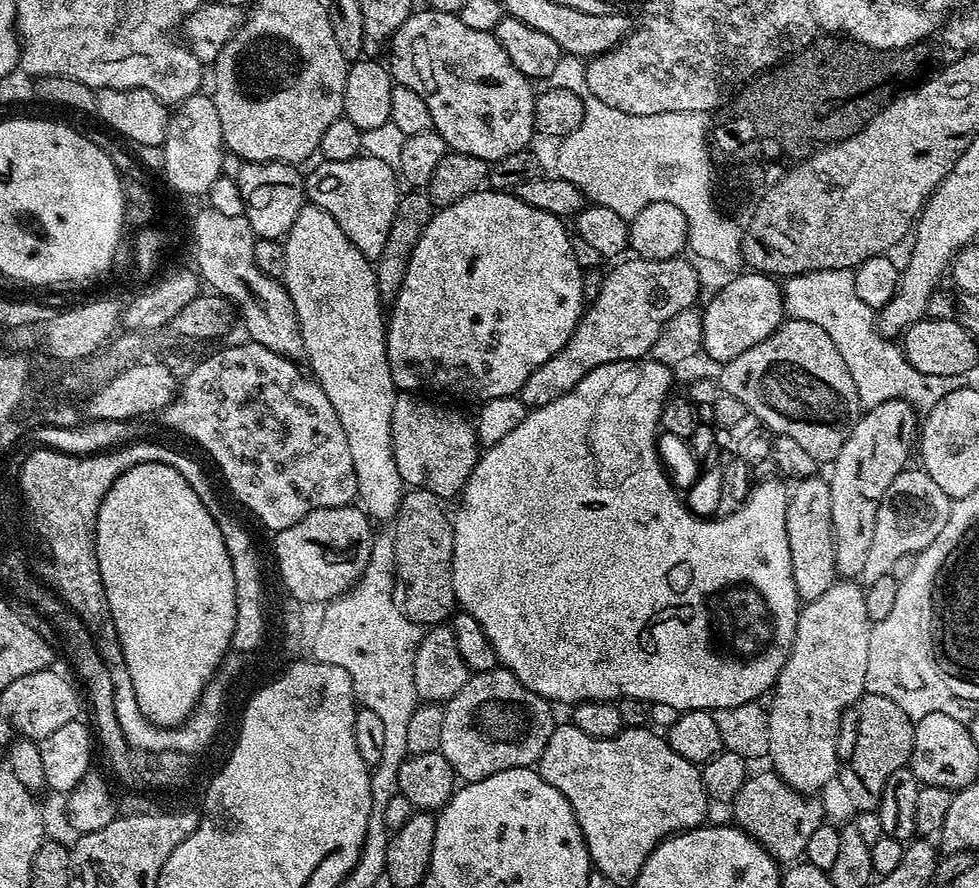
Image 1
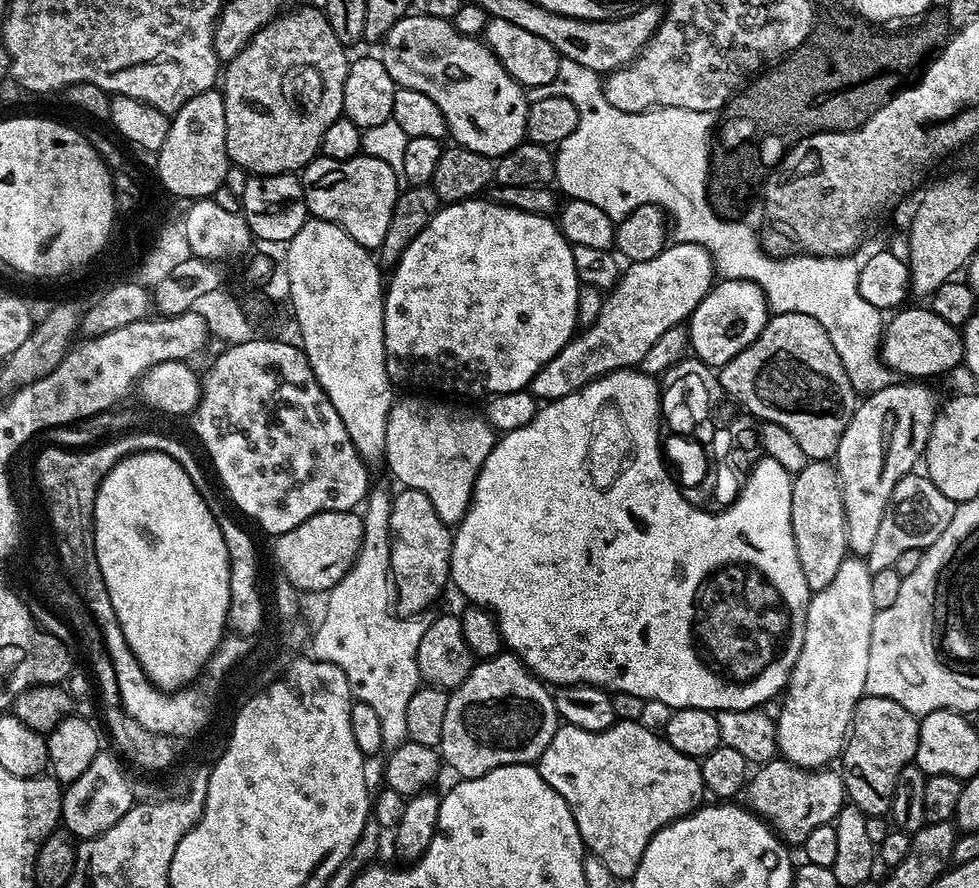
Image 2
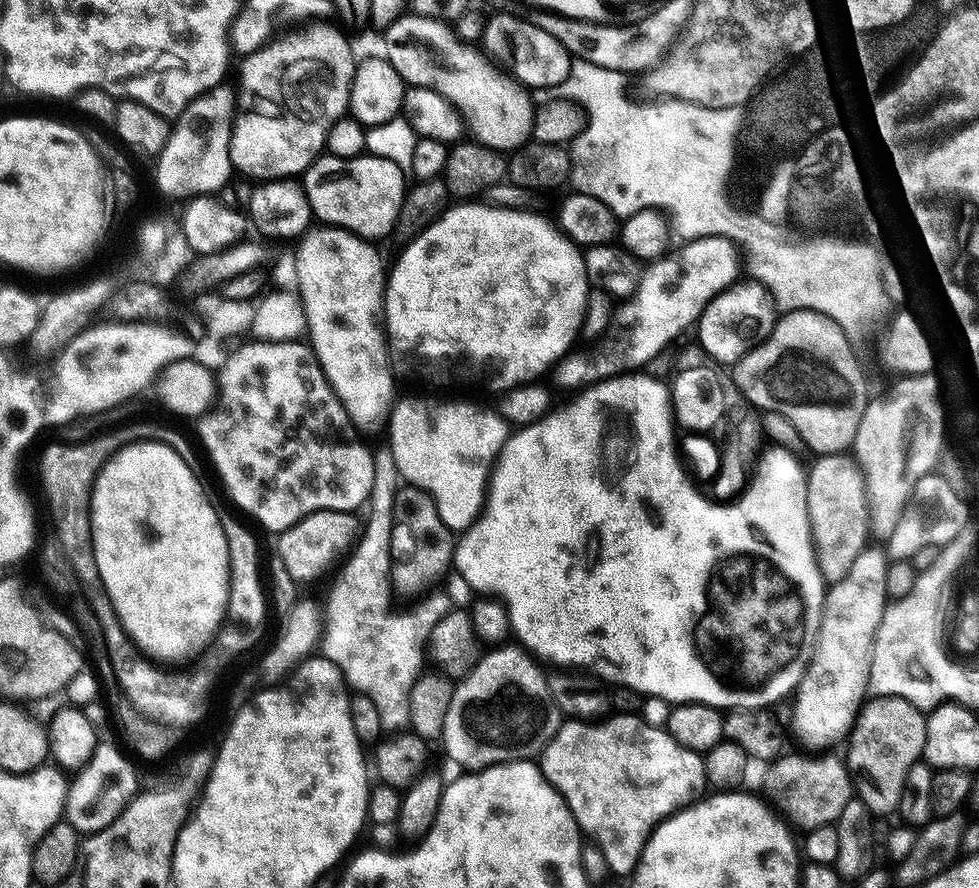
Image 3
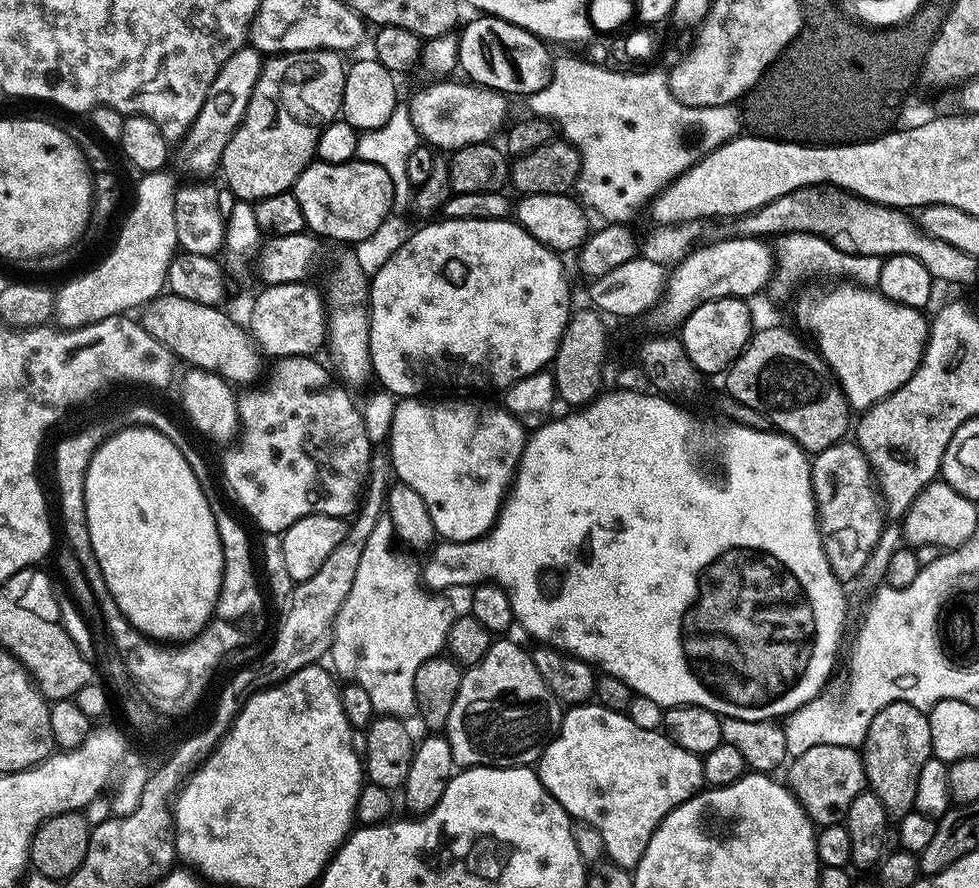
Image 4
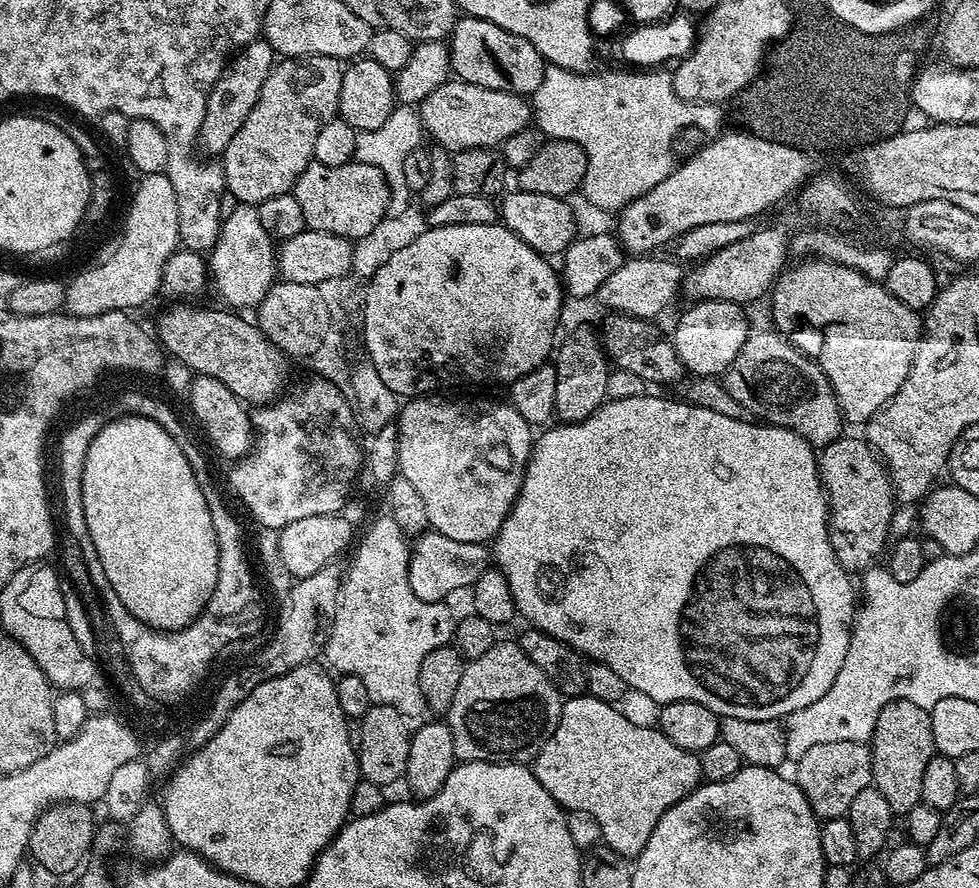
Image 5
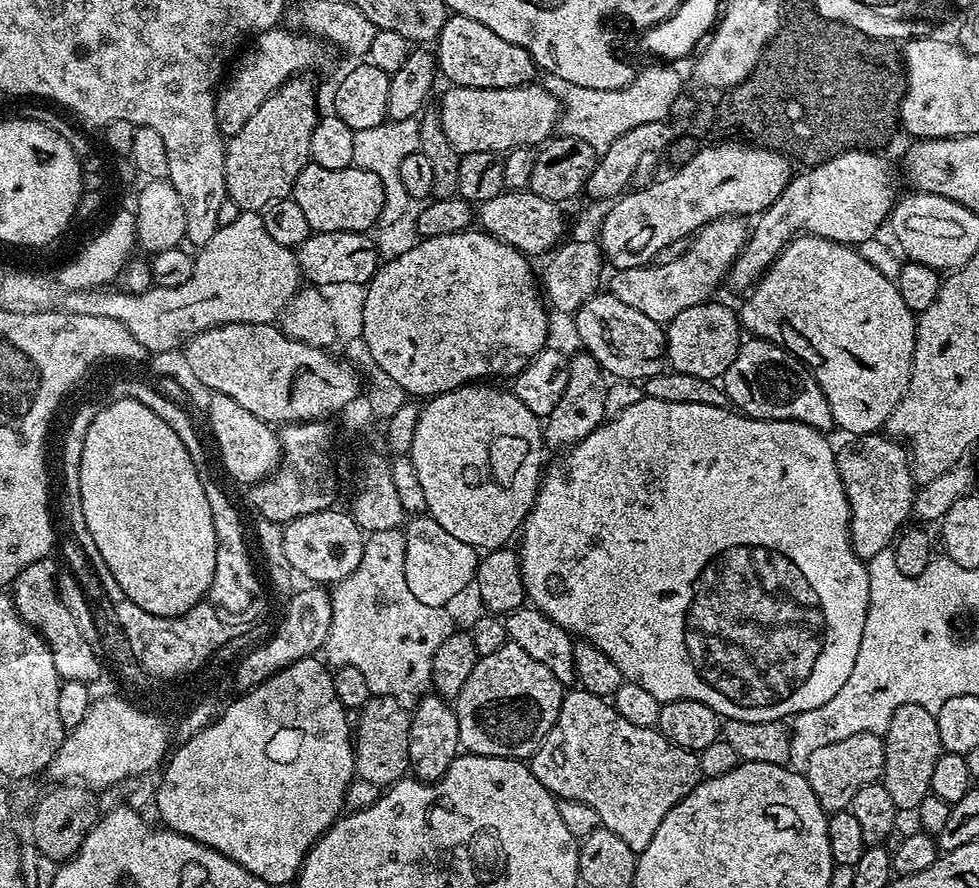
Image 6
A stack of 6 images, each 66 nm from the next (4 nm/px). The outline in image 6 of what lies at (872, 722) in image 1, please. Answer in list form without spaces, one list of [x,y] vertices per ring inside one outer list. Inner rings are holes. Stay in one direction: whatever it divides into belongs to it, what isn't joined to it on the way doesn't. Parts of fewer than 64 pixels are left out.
[[[907,704],[894,710],[887,728],[882,733],[884,741],[884,774],[882,782],[894,806],[901,813],[915,813],[916,808],[932,791],[930,774],[934,774],[940,753],[944,751],[942,738],[938,738],[936,713],[922,706]]]

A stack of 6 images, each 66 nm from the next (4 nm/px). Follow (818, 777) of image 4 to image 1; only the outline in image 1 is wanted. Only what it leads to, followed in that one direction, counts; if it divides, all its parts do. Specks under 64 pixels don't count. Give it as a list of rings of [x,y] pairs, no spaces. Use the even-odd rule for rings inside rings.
[[[767,770],[767,772],[753,771],[742,786],[742,790],[738,790],[738,794],[732,799],[730,811],[736,815],[735,823],[744,830],[754,830],[752,828],[759,826],[760,820],[756,816],[768,816],[767,852],[777,862],[796,862],[803,857],[806,850],[806,842],[814,835],[814,830],[818,830],[818,826],[825,823],[826,820],[824,808],[816,799],[815,795],[796,792],[783,778],[777,776],[772,770]]]

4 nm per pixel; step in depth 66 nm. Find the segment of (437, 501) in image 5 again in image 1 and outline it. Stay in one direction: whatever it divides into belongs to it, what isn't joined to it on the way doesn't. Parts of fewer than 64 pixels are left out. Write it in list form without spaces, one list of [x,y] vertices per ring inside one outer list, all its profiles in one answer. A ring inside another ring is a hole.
[[[400,394],[394,402],[392,457],[398,462],[398,474],[402,474],[405,485],[425,488],[441,498],[455,497],[467,484],[482,455],[476,443],[476,429],[462,413],[420,398],[416,394]]]

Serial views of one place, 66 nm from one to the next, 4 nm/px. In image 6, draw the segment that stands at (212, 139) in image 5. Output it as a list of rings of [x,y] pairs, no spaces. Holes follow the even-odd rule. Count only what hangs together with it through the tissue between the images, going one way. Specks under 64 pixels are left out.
[[[284,26],[259,33],[251,44],[252,49],[244,56],[244,65],[232,77],[227,77],[228,85],[226,80],[216,94],[216,121],[225,137],[238,134],[238,130],[250,122],[254,110],[258,110],[258,106],[262,106],[262,102],[266,102],[266,98],[270,98],[270,94],[277,92],[294,74],[307,73],[307,68],[314,67],[321,48],[313,37],[297,34]]]

